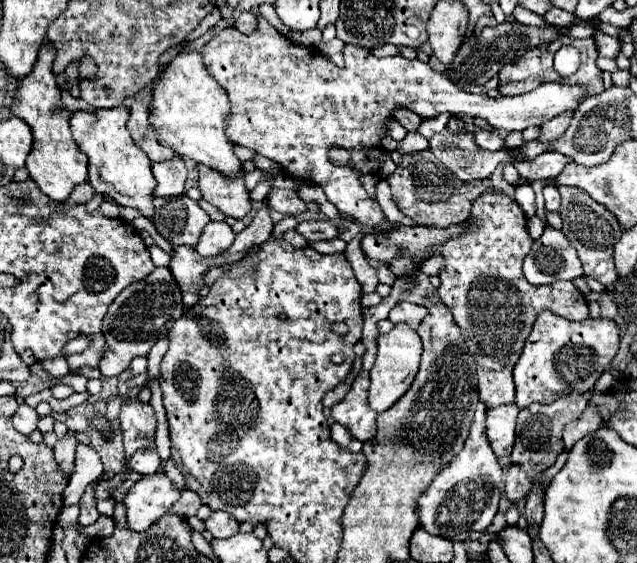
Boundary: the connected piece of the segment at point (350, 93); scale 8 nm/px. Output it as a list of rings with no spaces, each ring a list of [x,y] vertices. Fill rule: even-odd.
[[[259,17],[259,27],[253,35],[223,29],[201,51],[203,65],[231,99],[227,137],[237,145],[269,157],[287,173],[321,185],[341,215],[355,219],[361,227],[379,227],[385,223],[379,203],[367,195],[359,173],[375,173],[379,169],[379,133],[385,129],[383,121],[391,117],[395,107],[407,107],[423,119],[437,117],[439,113],[471,115],[485,119],[497,129],[521,131],[541,125],[569,109],[577,109],[585,99],[579,87],[563,83],[543,83],[523,95],[499,95],[491,99],[463,91],[419,59],[405,59],[401,55],[379,59],[355,45],[345,45],[343,55],[345,67],[337,67],[317,47],[291,43],[263,17]],[[333,147],[349,151],[353,165],[331,163],[329,151]]]

